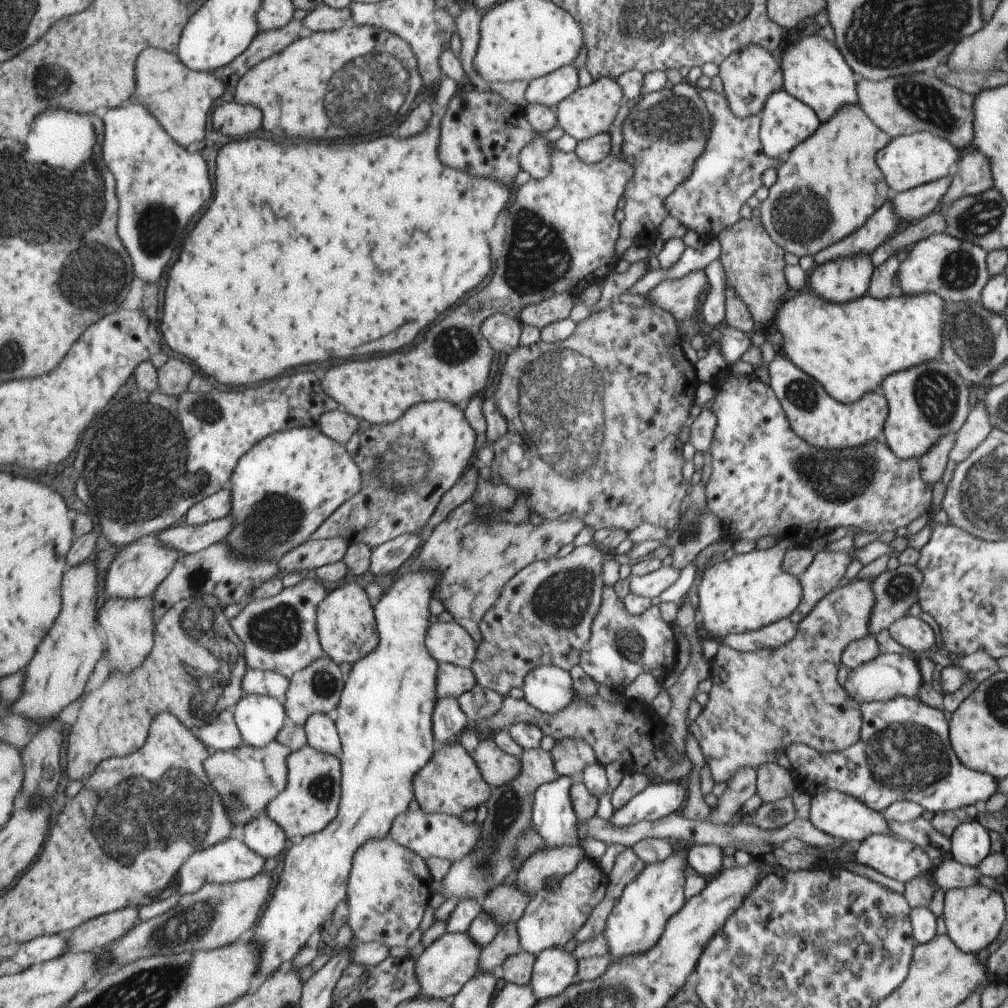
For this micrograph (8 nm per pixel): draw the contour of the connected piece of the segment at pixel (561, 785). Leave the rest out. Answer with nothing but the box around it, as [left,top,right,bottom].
[532,776,580,849]

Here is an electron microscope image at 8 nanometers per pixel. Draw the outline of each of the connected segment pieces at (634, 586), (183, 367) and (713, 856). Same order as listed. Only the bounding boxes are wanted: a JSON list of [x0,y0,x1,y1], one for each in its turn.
[[630,566,680,598],[159,358,196,396],[685,844,726,880]]

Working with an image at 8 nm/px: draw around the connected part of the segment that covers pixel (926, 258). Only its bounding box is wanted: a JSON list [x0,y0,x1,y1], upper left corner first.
[895,232,990,303]

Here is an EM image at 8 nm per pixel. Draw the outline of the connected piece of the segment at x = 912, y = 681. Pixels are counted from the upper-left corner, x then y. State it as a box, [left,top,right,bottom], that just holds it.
[844,653,922,706]

